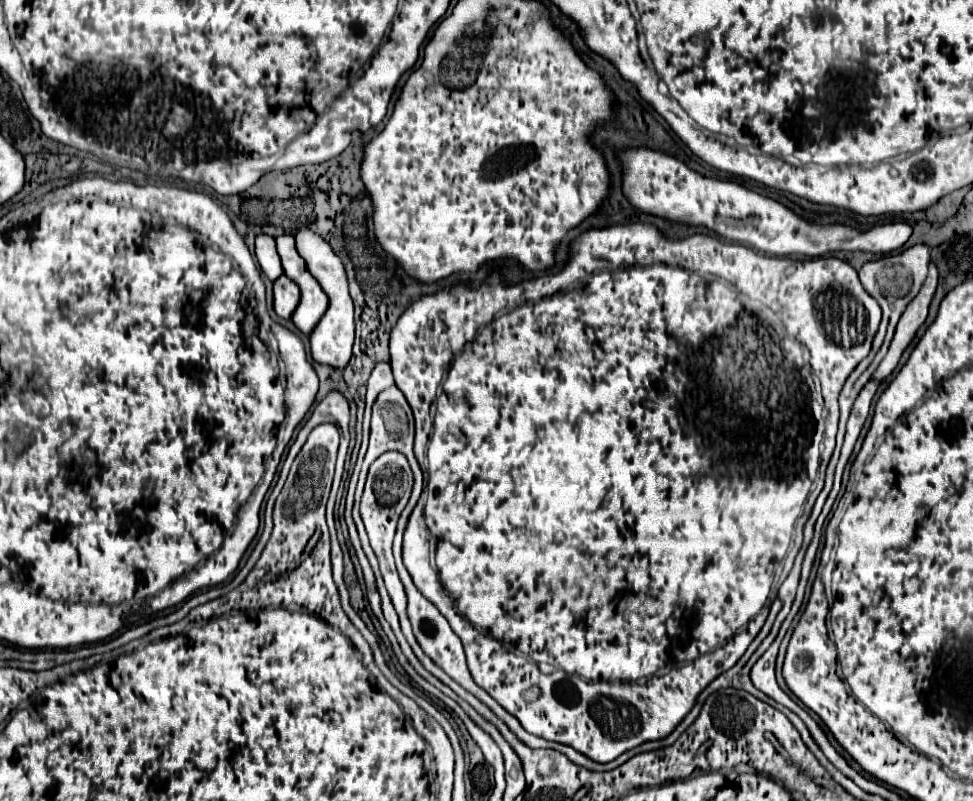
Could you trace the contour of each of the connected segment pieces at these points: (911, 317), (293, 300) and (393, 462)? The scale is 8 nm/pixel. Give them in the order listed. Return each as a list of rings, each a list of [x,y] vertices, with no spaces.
[[[930,262],[926,284],[922,284],[922,292],[918,292],[918,296],[914,296],[914,300],[906,306],[906,312],[902,314],[902,320],[898,322],[896,334],[894,334],[892,344],[888,348],[888,354],[884,356],[884,360],[880,362],[876,372],[872,374],[872,380],[882,382],[896,368],[902,352],[912,342],[916,330],[924,324],[924,320],[928,316],[928,306],[930,306],[930,300],[932,300],[934,290],[936,290],[936,282],[938,282],[938,270],[936,270],[934,262]]]
[[[282,274],[274,282],[274,310],[276,310],[276,314],[280,318],[290,318],[298,306],[298,300],[300,300],[298,286],[288,276]]]
[[[384,452],[370,466],[366,488],[364,488],[364,496],[362,496],[362,508],[360,508],[364,526],[366,526],[366,532],[368,532],[368,538],[370,538],[370,546],[374,548],[374,552],[378,556],[380,572],[384,576],[384,584],[386,584],[388,594],[392,598],[392,604],[394,604],[394,608],[396,608],[396,612],[400,616],[400,626],[402,626],[402,632],[404,632],[408,644],[416,642],[416,638],[412,634],[412,626],[410,626],[408,612],[406,612],[406,600],[408,600],[406,598],[406,590],[404,590],[404,584],[400,582],[400,576],[398,576],[398,570],[396,570],[394,558],[392,558],[392,538],[394,538],[394,532],[396,532],[398,516],[404,510],[404,506],[408,504],[408,498],[410,498],[410,492],[412,492],[412,484],[414,484],[414,476],[412,476],[412,470],[410,470],[410,464],[408,464],[406,456],[402,456],[400,452]]]

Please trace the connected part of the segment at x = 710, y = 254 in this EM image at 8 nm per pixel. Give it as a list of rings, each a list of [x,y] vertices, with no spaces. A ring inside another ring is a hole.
[[[640,222],[640,224],[626,224],[626,226],[620,226],[620,224],[618,224],[618,226],[608,226],[608,228],[600,228],[600,230],[588,230],[588,232],[586,232],[586,234],[582,234],[582,236],[580,236],[580,238],[576,238],[576,240],[574,240],[574,242],[572,242],[572,250],[574,250],[574,254],[572,254],[572,258],[570,258],[570,262],[568,262],[568,266],[566,266],[566,268],[564,268],[564,270],[562,270],[562,272],[558,272],[558,274],[550,274],[550,276],[542,276],[542,278],[534,278],[534,280],[524,280],[524,282],[518,282],[518,284],[514,284],[514,286],[504,286],[504,284],[502,284],[502,280],[500,280],[500,276],[498,276],[498,274],[496,274],[496,272],[492,272],[492,274],[490,274],[490,276],[488,276],[488,280],[486,280],[486,282],[484,282],[484,286],[482,286],[482,288],[478,288],[478,290],[470,290],[470,288],[468,288],[468,286],[464,286],[464,284],[460,284],[460,286],[456,286],[456,288],[452,288],[452,290],[442,290],[442,292],[438,292],[438,294],[433,294],[433,295],[424,295],[424,296],[423,296],[423,297],[422,297],[422,298],[420,298],[420,300],[418,300],[418,302],[414,302],[414,304],[412,304],[412,306],[410,306],[410,308],[408,308],[408,310],[406,310],[406,312],[404,312],[404,314],[402,314],[402,316],[400,316],[400,318],[398,318],[398,322],[396,322],[396,326],[394,326],[394,328],[392,328],[392,332],[390,332],[390,356],[392,356],[392,360],[390,360],[390,364],[392,364],[392,372],[394,372],[394,380],[396,380],[396,386],[398,386],[398,388],[400,388],[400,390],[402,390],[402,392],[404,392],[404,396],[406,396],[406,400],[408,400],[408,404],[410,404],[410,406],[412,406],[412,412],[414,412],[414,418],[416,418],[416,456],[418,456],[418,458],[420,458],[420,462],[422,462],[422,464],[424,464],[424,460],[422,460],[422,458],[426,458],[426,456],[428,456],[428,462],[430,462],[430,464],[428,464],[428,468],[430,468],[430,470],[428,470],[428,468],[426,468],[426,486],[424,486],[424,494],[422,494],[422,500],[424,500],[424,520],[426,520],[426,526],[428,526],[428,530],[430,530],[430,536],[432,536],[432,542],[434,542],[434,566],[432,566],[432,560],[430,560],[430,556],[428,556],[428,536],[426,536],[426,544],[424,544],[424,542],[422,542],[422,532],[420,532],[420,534],[418,534],[418,532],[416,532],[416,542],[410,542],[410,546],[416,546],[416,560],[414,560],[414,562],[412,562],[412,558],[414,558],[414,554],[412,554],[412,556],[410,556],[410,566],[412,566],[412,568],[410,568],[410,570],[414,570],[414,572],[410,572],[410,576],[412,576],[412,580],[414,580],[414,584],[416,584],[416,588],[418,588],[418,590],[420,590],[420,592],[422,592],[422,594],[424,594],[424,596],[426,596],[426,598],[428,598],[428,600],[430,600],[430,602],[432,602],[432,604],[434,604],[434,606],[436,606],[436,608],[438,608],[438,610],[440,610],[440,612],[442,612],[442,614],[444,614],[444,618],[446,618],[446,620],[448,620],[448,622],[450,622],[450,628],[452,628],[452,630],[454,630],[454,632],[456,632],[456,634],[458,634],[458,638],[460,638],[460,640],[462,640],[462,644],[464,644],[464,652],[466,652],[466,658],[468,658],[468,668],[470,668],[470,672],[472,672],[472,678],[474,678],[474,682],[476,682],[476,684],[478,684],[478,686],[482,686],[482,688],[484,688],[484,690],[486,690],[486,692],[488,692],[488,694],[490,694],[490,696],[492,696],[492,698],[494,698],[494,700],[496,700],[496,702],[498,702],[498,704],[500,704],[500,706],[502,706],[502,708],[504,708],[504,710],[508,710],[508,712],[510,712],[510,714],[512,714],[512,716],[516,716],[516,718],[518,718],[518,722],[520,722],[520,724],[522,724],[522,726],[524,726],[524,730],[526,730],[526,732],[530,732],[530,734],[534,734],[534,736],[540,736],[540,738],[546,738],[546,740],[554,740],[554,742],[560,742],[560,744],[568,744],[568,746],[572,746],[572,748],[576,748],[576,750],[578,750],[578,752],[582,752],[582,754],[584,754],[584,756],[588,756],[588,758],[592,758],[592,760],[596,760],[596,762],[610,762],[610,760],[614,760],[614,758],[618,758],[618,756],[620,756],[620,754],[622,754],[622,752],[626,752],[626,750],[630,750],[630,748],[634,748],[634,746],[638,746],[638,744],[642,744],[642,742],[646,742],[646,740],[662,740],[662,738],[666,738],[666,736],[668,736],[668,734],[670,734],[670,732],[672,732],[672,730],[674,730],[674,728],[676,728],[676,726],[678,726],[678,724],[680,724],[680,722],[682,722],[682,718],[684,718],[684,716],[686,716],[686,714],[688,714],[688,712],[690,712],[690,710],[692,710],[692,706],[694,706],[694,702],[696,702],[696,696],[698,696],[698,694],[700,694],[700,692],[702,692],[702,690],[704,690],[704,688],[706,688],[706,686],[708,686],[708,684],[710,684],[710,682],[712,682],[712,680],[714,680],[714,678],[716,678],[716,676],[720,676],[720,674],[722,674],[722,672],[726,672],[726,670],[730,670],[730,668],[732,668],[732,666],[734,666],[734,664],[736,664],[736,662],[738,662],[738,660],[740,660],[740,656],[742,656],[742,654],[744,654],[744,652],[746,652],[746,648],[748,648],[748,644],[750,644],[750,642],[752,642],[752,640],[754,640],[754,636],[756,636],[756,634],[758,634],[758,632],[760,632],[760,628],[762,628],[762,624],[764,624],[764,620],[766,620],[766,616],[768,616],[768,610],[770,610],[770,608],[768,608],[768,602],[772,602],[772,598],[774,598],[774,596],[776,596],[776,588],[778,588],[778,586],[780,586],[780,584],[782,584],[782,580],[784,580],[784,576],[788,576],[788,572],[790,572],[790,568],[792,568],[792,560],[794,560],[794,554],[796,554],[796,552],[798,552],[798,550],[800,550],[800,546],[802,546],[802,528],[804,528],[804,524],[806,524],[806,520],[808,520],[808,516],[810,516],[810,510],[812,510],[812,506],[814,506],[814,500],[816,500],[816,498],[812,498],[812,496],[810,496],[810,494],[808,494],[808,492],[810,492],[810,486],[812,486],[812,482],[814,482],[814,478],[816,478],[816,474],[818,474],[818,466],[820,466],[820,472],[824,472],[824,477],[825,477],[825,472],[826,472],[826,468],[827,468],[827,465],[828,465],[828,463],[829,463],[829,461],[830,461],[830,458],[831,458],[831,456],[832,456],[832,453],[833,453],[833,451],[834,451],[834,448],[835,448],[835,444],[836,444],[836,439],[835,439],[835,438],[836,438],[836,435],[837,435],[837,431],[838,431],[838,422],[839,422],[839,416],[840,416],[840,411],[839,411],[839,403],[838,403],[838,397],[839,397],[839,394],[840,394],[840,390],[842,390],[842,384],[844,384],[844,380],[846,380],[846,378],[848,378],[848,376],[850,376],[850,372],[852,372],[852,370],[854,370],[854,368],[856,368],[856,366],[858,366],[858,362],[860,362],[860,360],[862,360],[862,358],[866,358],[866,356],[868,356],[868,352],[870,352],[870,346],[872,346],[872,338],[874,338],[874,334],[876,334],[876,330],[878,330],[878,324],[880,324],[880,316],[882,316],[882,312],[880,312],[880,308],[878,308],[878,302],[876,302],[876,300],[874,300],[874,298],[872,298],[872,296],[870,296],[870,294],[868,294],[868,292],[866,292],[866,290],[864,290],[864,288],[862,288],[862,284],[858,284],[858,272],[856,272],[856,270],[854,270],[854,268],[852,268],[852,266],[850,266],[850,264],[848,264],[848,262],[844,262],[844,260],[840,260],[840,258],[834,258],[834,256],[820,256],[820,258],[808,258],[808,260],[802,260],[802,266],[804,266],[804,270],[806,270],[806,276],[804,276],[804,272],[802,272],[802,268],[798,268],[798,264],[800,264],[800,262],[798,262],[798,260],[792,260],[792,258],[778,258],[778,256],[772,256],[772,258],[766,258],[766,256],[764,256],[764,254],[758,254],[758,252],[754,252],[754,250],[752,250],[752,248],[746,248],[746,246],[730,246],[730,244],[724,244],[724,242],[722,242],[722,240],[718,240],[718,238],[714,238],[714,236],[708,236],[708,234],[694,234],[694,236],[688,236],[688,238],[676,238],[676,240],[672,240],[672,238],[668,238],[668,236],[664,236],[664,234],[662,234],[662,232],[660,232],[660,230],[658,230],[658,228],[656,228],[656,226],[654,226],[654,224],[642,224],[642,222]],[[742,296],[744,296],[744,298],[748,298],[748,300],[750,300],[750,302],[758,302],[758,304],[762,304],[762,306],[768,306],[768,308],[770,308],[770,310],[772,310],[772,312],[774,312],[774,314],[776,314],[776,316],[780,316],[780,318],[782,318],[782,322],[784,322],[784,326],[786,326],[786,330],[784,330],[784,328],[766,328],[766,332],[774,332],[774,344],[770,344],[770,336],[766,336],[766,342],[760,342],[760,336],[758,336],[758,328],[760,328],[760,320],[746,320],[746,302],[744,302],[744,300],[742,300]],[[804,351],[805,351],[805,352],[806,352],[806,353],[808,353],[808,354],[809,354],[809,356],[810,356],[810,359],[809,359],[809,363],[810,363],[810,366],[812,366],[812,372],[814,372],[814,374],[816,374],[816,376],[818,376],[818,380],[820,380],[820,388],[822,388],[822,398],[824,398],[824,400],[822,400],[822,398],[818,398],[818,392],[816,392],[816,390],[810,390],[810,388],[808,388],[808,382],[810,382],[810,380],[812,380],[812,378],[810,378],[810,374],[812,374],[812,372],[810,372],[810,366],[808,366],[808,362],[806,362],[806,358],[804,358]],[[680,360],[686,360],[686,362],[688,362],[688,368],[684,368],[684,366],[680,366]],[[446,370],[448,370],[448,378],[446,378],[446,382],[444,382],[444,394],[442,394],[442,398],[440,398],[440,400],[436,400],[436,420],[432,420],[432,418],[430,418],[430,404],[432,404],[432,402],[434,402],[434,398],[436,398],[436,388],[438,388],[438,384],[440,384],[440,380],[442,380],[442,376],[444,376],[444,372],[446,372]],[[822,438],[825,438],[825,440],[824,440],[824,445],[825,445],[825,448],[824,448],[824,451],[823,451],[823,453],[822,453],[822,460],[821,460],[821,464],[820,464],[820,450],[818,450],[818,448],[820,448],[820,442],[822,442]],[[532,686],[538,686],[538,688],[540,688],[540,692],[542,692],[542,694],[540,694],[540,696],[530,696],[530,694],[528,694],[528,690],[530,690],[530,688],[532,688]]]

